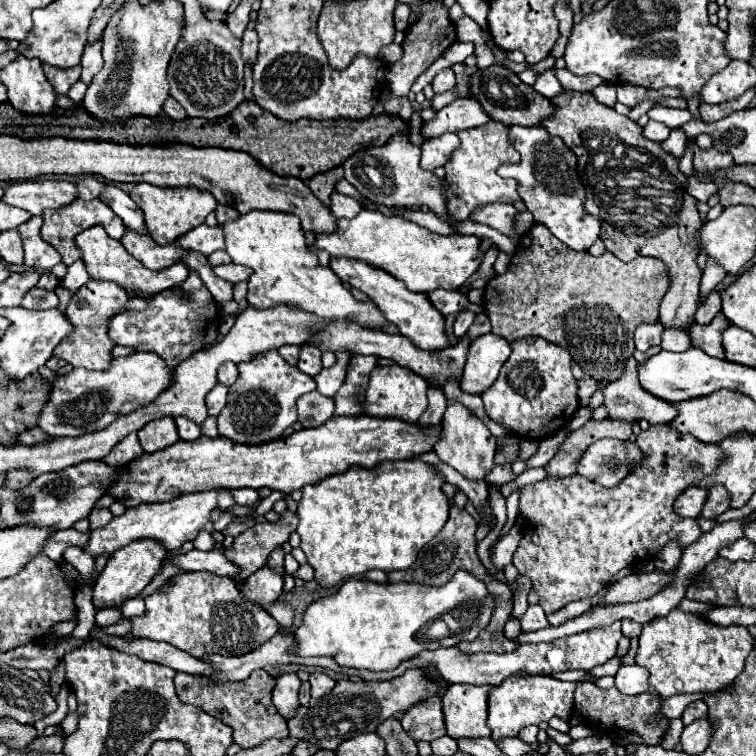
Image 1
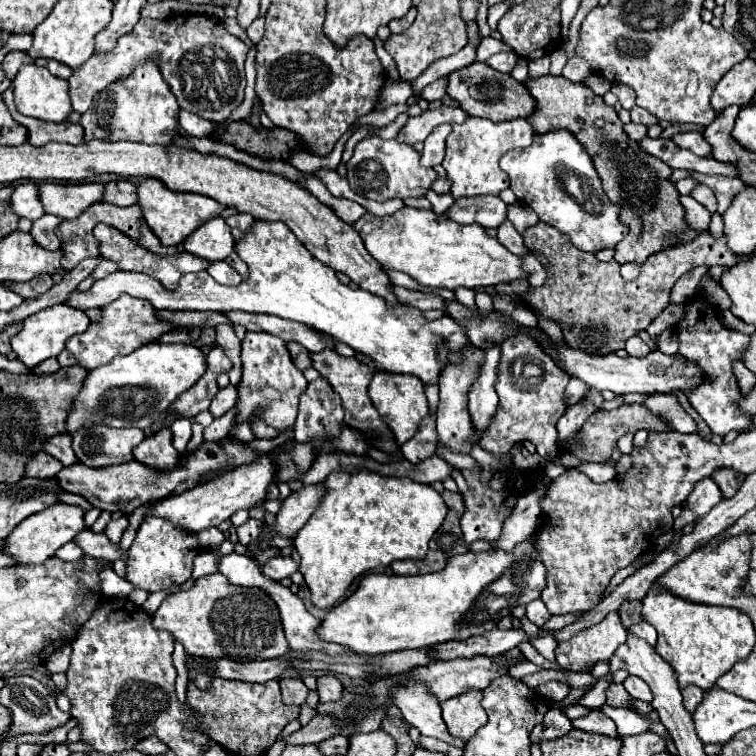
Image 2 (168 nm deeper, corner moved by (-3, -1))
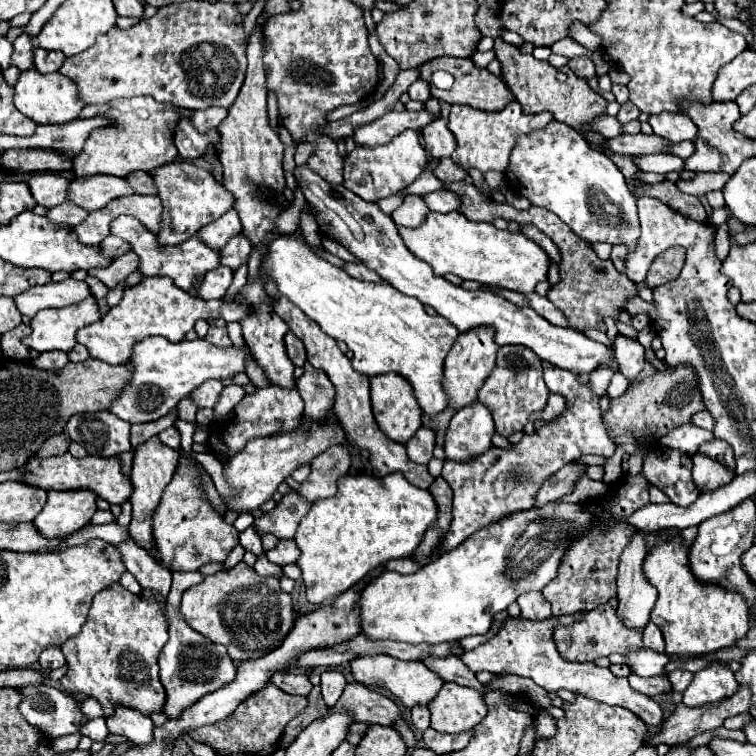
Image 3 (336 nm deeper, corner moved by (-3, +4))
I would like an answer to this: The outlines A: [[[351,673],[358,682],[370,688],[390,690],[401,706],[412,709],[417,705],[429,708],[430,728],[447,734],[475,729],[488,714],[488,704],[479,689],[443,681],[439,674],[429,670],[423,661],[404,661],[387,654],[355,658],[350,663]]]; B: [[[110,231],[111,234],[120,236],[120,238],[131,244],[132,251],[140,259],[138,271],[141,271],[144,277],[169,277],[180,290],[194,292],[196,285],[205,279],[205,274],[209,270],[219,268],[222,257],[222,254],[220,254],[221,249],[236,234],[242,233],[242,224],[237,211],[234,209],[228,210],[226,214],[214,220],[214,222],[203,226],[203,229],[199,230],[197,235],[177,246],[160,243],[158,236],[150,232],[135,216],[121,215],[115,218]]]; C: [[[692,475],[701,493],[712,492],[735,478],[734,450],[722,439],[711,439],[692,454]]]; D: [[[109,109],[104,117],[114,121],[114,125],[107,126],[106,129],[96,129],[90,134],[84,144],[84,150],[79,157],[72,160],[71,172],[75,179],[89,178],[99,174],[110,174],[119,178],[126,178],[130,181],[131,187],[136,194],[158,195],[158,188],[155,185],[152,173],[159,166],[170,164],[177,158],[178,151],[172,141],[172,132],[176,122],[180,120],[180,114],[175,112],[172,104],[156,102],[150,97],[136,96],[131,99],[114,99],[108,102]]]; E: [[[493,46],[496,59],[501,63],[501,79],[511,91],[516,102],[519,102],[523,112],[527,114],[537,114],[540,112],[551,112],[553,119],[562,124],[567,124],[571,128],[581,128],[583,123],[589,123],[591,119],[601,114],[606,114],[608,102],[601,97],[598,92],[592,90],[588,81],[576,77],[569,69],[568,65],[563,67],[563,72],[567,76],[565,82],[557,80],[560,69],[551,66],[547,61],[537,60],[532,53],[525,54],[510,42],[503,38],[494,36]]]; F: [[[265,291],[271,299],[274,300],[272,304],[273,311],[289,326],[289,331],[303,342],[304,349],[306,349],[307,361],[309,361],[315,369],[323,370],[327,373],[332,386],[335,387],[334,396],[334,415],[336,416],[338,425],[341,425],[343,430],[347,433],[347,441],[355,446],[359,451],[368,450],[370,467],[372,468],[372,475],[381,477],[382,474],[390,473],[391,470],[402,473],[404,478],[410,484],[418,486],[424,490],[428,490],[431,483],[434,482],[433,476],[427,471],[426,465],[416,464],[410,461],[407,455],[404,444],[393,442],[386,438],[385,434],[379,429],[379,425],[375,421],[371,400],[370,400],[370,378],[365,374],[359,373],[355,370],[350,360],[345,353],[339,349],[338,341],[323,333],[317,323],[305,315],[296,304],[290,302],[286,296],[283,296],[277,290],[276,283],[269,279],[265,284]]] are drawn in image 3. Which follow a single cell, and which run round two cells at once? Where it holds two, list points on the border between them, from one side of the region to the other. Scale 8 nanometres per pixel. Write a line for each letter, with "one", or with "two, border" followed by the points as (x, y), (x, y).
A: two, border (444, 681), (428, 702), (428, 706)
B: two, border (195, 235), (212, 248), (220, 250)
C: two, border (698, 452), (718, 458), (733, 471)
D: two, border (151, 174), (147, 171), (137, 170), (125, 177)
E: one
F: one

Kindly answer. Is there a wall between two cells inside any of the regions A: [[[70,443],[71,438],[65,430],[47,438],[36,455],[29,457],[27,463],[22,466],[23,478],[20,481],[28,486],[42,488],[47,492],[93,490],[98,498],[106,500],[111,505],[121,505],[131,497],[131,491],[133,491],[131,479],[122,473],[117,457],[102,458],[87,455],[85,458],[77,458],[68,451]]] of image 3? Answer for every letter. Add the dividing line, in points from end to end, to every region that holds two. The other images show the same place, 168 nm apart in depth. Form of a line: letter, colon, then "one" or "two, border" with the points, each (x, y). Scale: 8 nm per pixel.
A: two, border (68, 451), (47, 457), (36, 455)

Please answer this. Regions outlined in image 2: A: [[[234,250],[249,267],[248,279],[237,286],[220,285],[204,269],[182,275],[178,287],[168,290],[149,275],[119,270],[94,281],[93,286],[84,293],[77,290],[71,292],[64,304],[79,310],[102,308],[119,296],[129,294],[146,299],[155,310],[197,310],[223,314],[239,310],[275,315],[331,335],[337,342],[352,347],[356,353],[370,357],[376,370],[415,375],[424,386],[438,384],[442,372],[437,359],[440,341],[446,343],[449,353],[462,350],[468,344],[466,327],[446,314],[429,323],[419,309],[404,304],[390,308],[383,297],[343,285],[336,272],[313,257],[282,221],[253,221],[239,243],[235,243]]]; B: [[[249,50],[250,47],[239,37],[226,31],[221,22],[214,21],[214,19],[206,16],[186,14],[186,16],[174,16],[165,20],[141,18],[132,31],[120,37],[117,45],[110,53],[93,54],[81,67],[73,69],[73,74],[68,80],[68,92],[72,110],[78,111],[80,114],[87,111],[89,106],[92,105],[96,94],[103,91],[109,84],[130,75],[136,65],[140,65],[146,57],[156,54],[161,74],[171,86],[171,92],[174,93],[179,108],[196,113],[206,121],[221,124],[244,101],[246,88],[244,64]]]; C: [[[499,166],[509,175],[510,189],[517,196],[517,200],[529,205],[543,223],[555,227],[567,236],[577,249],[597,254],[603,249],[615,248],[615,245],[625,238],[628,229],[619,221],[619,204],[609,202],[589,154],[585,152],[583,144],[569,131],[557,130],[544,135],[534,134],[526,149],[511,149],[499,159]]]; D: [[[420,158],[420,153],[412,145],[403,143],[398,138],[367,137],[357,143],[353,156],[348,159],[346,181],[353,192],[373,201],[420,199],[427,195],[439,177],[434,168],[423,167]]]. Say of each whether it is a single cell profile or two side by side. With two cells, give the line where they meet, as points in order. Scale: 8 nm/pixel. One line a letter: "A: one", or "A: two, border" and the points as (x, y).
A: one
B: one
C: one
D: one

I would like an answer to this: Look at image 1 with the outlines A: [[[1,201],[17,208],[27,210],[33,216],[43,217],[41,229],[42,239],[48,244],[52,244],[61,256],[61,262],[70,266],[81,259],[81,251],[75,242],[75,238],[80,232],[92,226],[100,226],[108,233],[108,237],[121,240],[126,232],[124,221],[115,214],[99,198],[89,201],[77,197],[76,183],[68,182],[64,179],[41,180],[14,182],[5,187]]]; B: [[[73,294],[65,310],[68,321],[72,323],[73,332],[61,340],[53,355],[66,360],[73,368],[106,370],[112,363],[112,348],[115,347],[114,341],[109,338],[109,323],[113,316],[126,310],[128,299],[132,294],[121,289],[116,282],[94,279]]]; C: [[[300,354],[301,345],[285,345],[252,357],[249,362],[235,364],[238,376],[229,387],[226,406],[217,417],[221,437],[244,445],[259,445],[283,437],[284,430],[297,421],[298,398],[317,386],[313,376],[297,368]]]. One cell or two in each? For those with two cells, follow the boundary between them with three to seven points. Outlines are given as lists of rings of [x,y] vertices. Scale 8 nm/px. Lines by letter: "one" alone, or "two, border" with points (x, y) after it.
A: two, border (77, 199), (62, 207), (46, 209), (41, 215)
B: one
C: two, border (278, 349), (277, 351), (291, 365), (296, 366)

